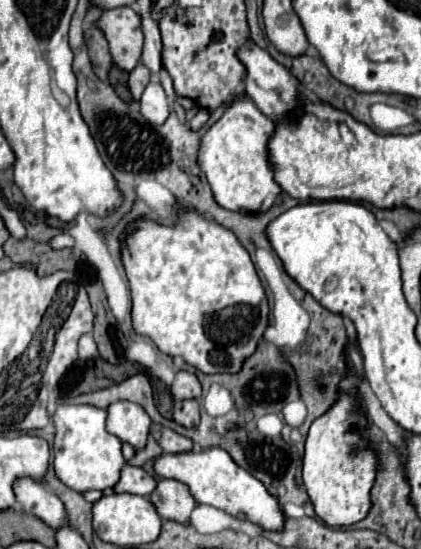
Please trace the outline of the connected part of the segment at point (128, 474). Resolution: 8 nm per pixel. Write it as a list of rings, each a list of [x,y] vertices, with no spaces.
[[[126,464],[122,468],[122,478],[114,486],[116,492],[128,492],[128,494],[140,494],[140,496],[150,496],[156,488],[156,478],[146,474],[144,468],[136,468]]]

